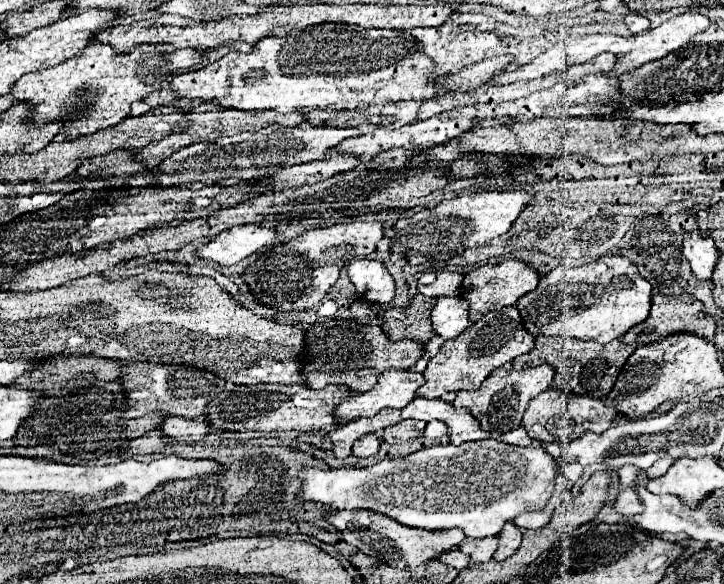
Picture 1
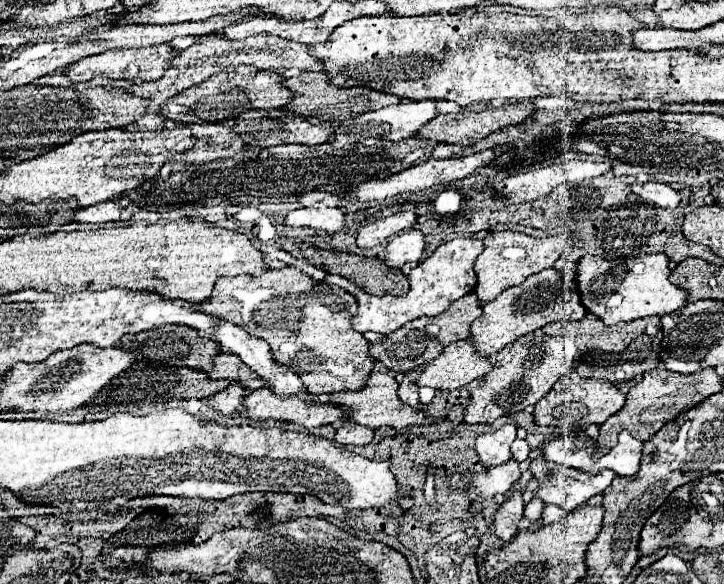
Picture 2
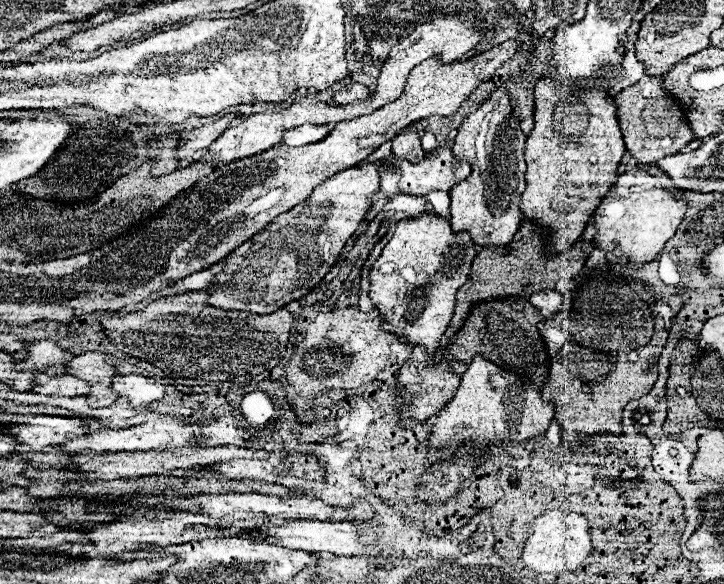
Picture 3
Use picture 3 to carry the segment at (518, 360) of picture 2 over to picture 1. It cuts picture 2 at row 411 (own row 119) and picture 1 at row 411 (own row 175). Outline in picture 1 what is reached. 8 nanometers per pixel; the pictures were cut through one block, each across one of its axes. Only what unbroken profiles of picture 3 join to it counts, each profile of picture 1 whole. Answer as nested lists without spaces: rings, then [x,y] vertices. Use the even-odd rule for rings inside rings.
[[[542,364],[542,366],[534,366],[534,368],[530,366],[530,368],[522,368],[522,370],[502,366],[502,368],[496,368],[494,372],[490,372],[490,376],[482,382],[482,386],[478,390],[460,390],[452,404],[456,408],[466,406],[470,410],[470,414],[480,422],[482,430],[492,432],[492,434],[504,434],[504,432],[520,426],[522,414],[528,408],[528,400],[532,400],[540,392],[548,390],[552,376],[554,376],[554,368],[550,368],[550,364]]]

